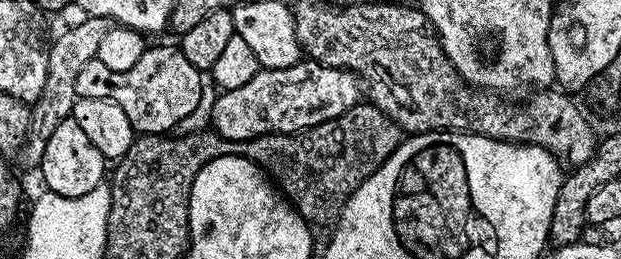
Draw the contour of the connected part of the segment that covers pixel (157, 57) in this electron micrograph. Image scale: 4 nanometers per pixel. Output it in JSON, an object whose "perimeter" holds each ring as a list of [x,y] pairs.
{"perimeter":[[[175,44],[145,48],[142,59],[130,71],[110,71],[101,61],[94,60],[82,67],[78,75],[77,98],[110,99],[126,111],[133,130],[140,135],[164,135],[175,130],[178,119],[186,119],[200,102],[201,70],[186,59]]]}

